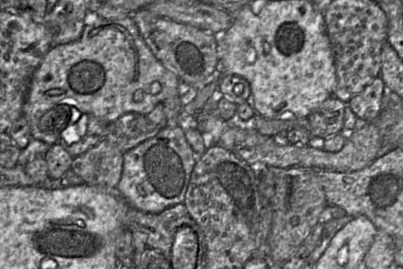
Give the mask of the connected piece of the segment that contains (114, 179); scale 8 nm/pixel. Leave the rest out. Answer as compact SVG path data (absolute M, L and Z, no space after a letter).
M104 138L85 153L73 157L71 169L86 184L116 191L123 171L124 153Z

